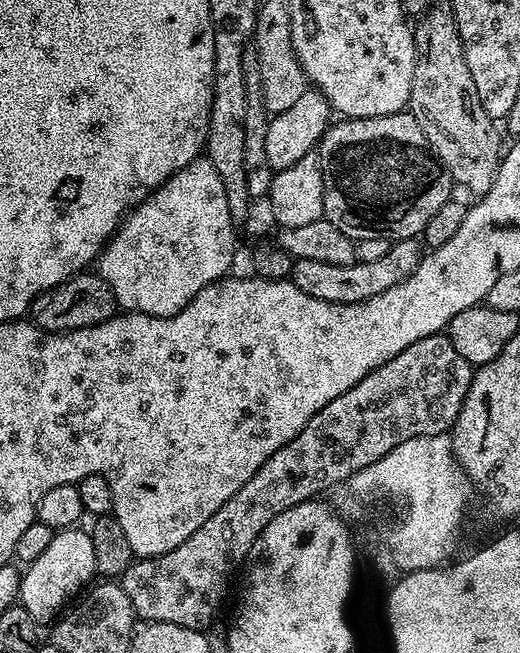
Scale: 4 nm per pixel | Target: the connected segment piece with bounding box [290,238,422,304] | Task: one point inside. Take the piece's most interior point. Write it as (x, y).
(358, 282)

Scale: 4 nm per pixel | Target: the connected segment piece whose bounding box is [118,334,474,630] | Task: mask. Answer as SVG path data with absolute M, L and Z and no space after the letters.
M447 335L427 336L406 346L402 354L366 374L358 386L350 386L350 390L346 390L346 394L338 394L334 402L326 402L326 406L322 406L322 410L318 410L318 414L314 414L314 418L302 426L299 434L282 446L282 450L270 454L270 458L258 466L254 478L250 478L250 482L246 482L246 486L242 486L242 490L238 490L238 494L234 494L234 498L230 498L230 502L226 502L218 514L206 518L206 522L202 522L202 526L198 526L198 530L194 530L194 534L190 534L182 546L161 556L133 559L118 580L120 588L126 590L126 598L130 598L132 611L144 622L207 629L207 624L215 618L228 592L228 579L235 574L240 563L243 565L249 559L262 530L266 530L266 526L270 526L270 522L278 518L282 510L290 510L290 506L319 497L324 494L320 492L343 480L344 483L351 481L354 474L378 462L378 458L390 454L394 446L410 438L445 435L462 410L462 402L472 385L473 371L473 364L466 362L466 358L454 350Z

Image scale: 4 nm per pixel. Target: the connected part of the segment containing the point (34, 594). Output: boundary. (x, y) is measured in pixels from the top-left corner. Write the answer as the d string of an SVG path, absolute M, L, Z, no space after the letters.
M80 526L59 529L53 535L50 546L46 546L45 552L23 569L18 603L30 610L30 618L34 618L37 624L47 625L73 599L71 596L75 592L83 593L93 583L92 576L96 575L94 543L89 533Z

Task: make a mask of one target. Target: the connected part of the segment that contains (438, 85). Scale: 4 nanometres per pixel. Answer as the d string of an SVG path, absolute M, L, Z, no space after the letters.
M451 7L428 8L415 21L414 35L416 61L407 111L412 113L418 126L422 126L437 160L443 164L453 181L475 194L488 192L500 168L502 132L497 121L486 114L486 110L482 110L482 102L478 102L478 90L474 90L470 66L466 66L462 38Z

